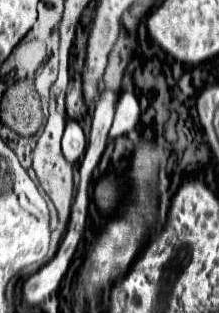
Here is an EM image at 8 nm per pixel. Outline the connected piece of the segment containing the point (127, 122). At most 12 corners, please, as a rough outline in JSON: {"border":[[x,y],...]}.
{"border":[[133,92],[117,100],[109,136],[123,136],[139,124],[141,109]]}

